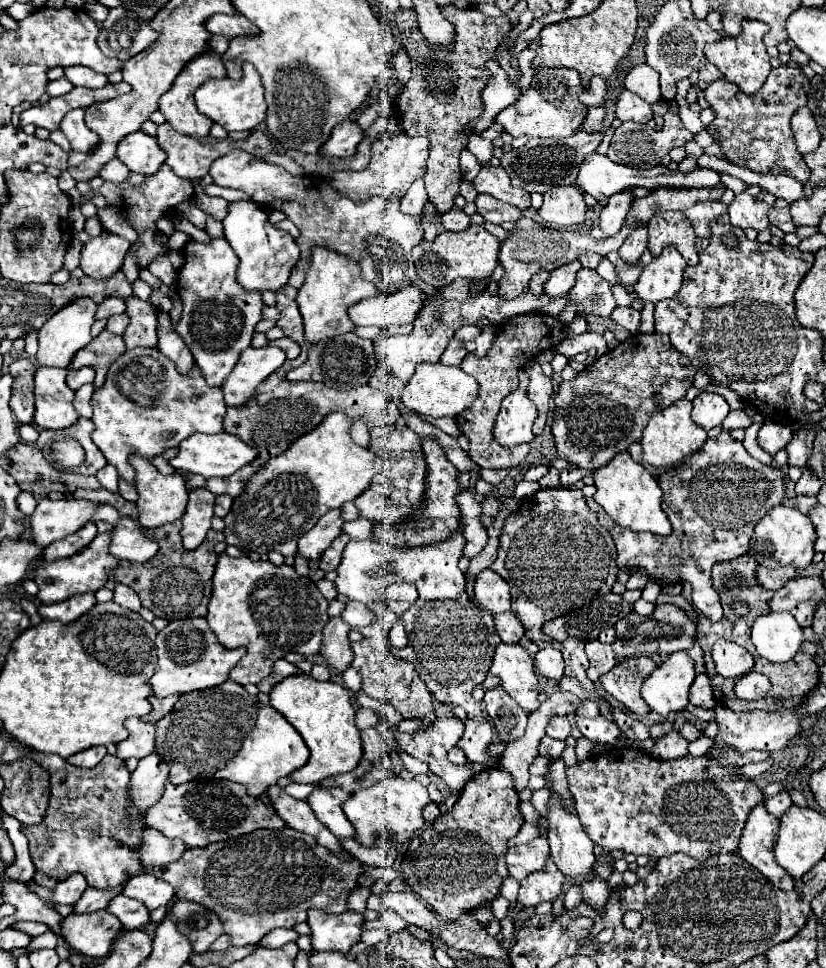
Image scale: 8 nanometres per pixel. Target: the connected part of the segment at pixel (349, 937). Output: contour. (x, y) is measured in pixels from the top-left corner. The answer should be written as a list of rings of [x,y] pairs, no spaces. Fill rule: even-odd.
[[[310,910],[308,924],[312,928],[312,948],[316,952],[348,952],[364,930],[364,916],[356,912],[342,912],[330,916],[326,912]]]

